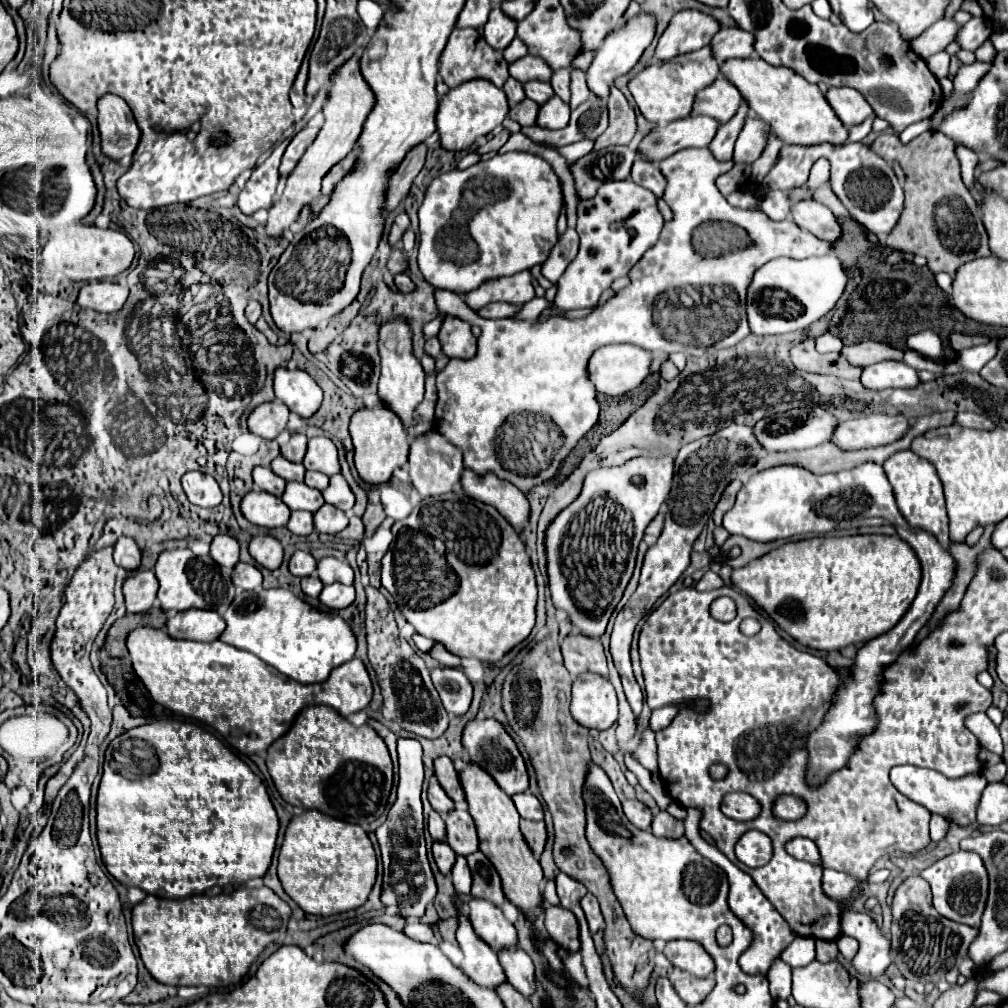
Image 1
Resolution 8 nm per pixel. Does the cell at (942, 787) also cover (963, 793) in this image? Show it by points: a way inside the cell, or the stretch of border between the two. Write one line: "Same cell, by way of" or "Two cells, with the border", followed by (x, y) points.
Same cell, by way of (953, 795)

